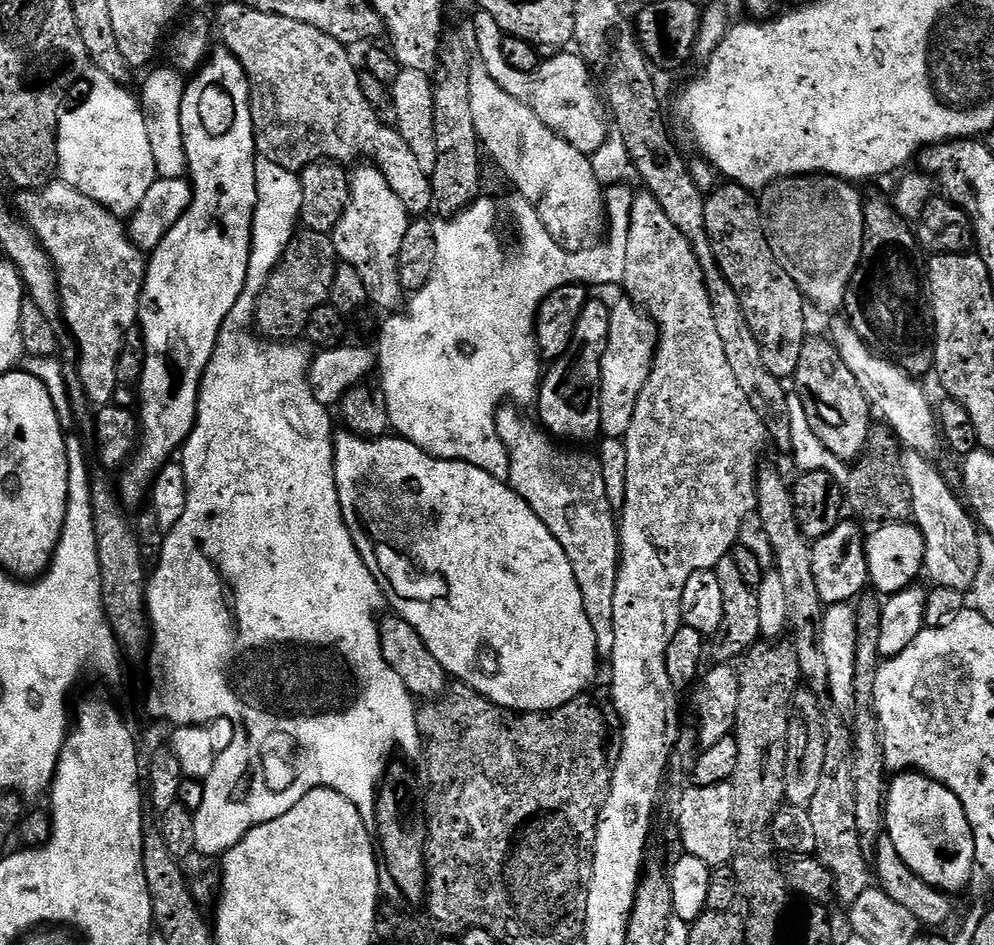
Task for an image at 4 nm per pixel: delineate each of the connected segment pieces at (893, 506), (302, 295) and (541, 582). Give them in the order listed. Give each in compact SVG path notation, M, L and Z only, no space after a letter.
M877 427L869 436L867 449L852 468L850 482L846 485L847 507L853 508L861 521L869 520L872 526L903 524L912 520L912 491L900 466L901 453L896 452L896 448L895 435L887 427Z
M307 230L297 231L290 242L290 246L286 246L286 250L282 254L278 266L270 274L270 278L262 290L260 299L255 301L255 327L265 337L271 338L276 342L292 342L297 338L303 337L308 331L310 314L314 314L314 310L318 310L323 304L329 303L328 295L330 294L330 286L334 286L334 274L336 273L337 263L336 247L329 233L309 232Z
M347 430L335 433L336 470L334 483L338 490L338 498L342 506L342 514L346 526L356 544L362 562L374 574L378 586L384 591L387 607L401 620L406 621L426 642L426 650L438 658L445 672L453 681L461 680L465 689L477 696L485 696L498 706L513 708L516 712L549 712L558 706L566 706L566 702L585 695L596 676L596 639L594 626L590 626L590 618L586 618L586 606L582 606L582 590L578 590L578 578L574 578L574 566L570 566L570 558L566 558L566 550L558 546L558 538L546 530L546 522L530 510L530 506L521 496L516 495L505 481L494 478L486 470L461 460L437 460L428 452L423 452L414 442L404 439L399 434L389 434L379 438L355 436Z

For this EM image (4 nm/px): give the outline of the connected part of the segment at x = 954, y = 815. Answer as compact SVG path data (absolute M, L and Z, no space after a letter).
M915 770L893 775L886 788L884 823L902 862L931 888L957 894L971 882L976 868L974 834L962 802L949 788Z

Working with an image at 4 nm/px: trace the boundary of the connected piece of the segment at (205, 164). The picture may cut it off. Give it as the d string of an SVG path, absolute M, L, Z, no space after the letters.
M227 46L213 47L204 67L185 83L182 110L180 111L180 125L182 126L186 172L190 177L192 185L192 201L187 210L182 214L182 218L178 218L176 225L168 231L166 238L162 238L162 242L151 252L150 259L147 261L148 273L144 276L144 289L140 295L140 311L138 313L138 328L139 331L144 331L144 344L142 343L144 369L140 375L140 383L138 385L140 438L132 459L128 461L123 469L122 475L119 477L121 480L118 480L120 499L128 506L140 504L143 500L145 503L152 482L158 473L160 473L160 469L175 457L172 455L179 448L180 452L185 447L188 437L193 435L196 427L196 403L200 397L200 383L204 377L204 371L210 362L210 358L217 355L220 334L225 331L227 325L224 323L230 320L230 317L235 313L238 298L244 295L244 287L246 286L246 274L248 273L250 250L252 249L252 223L254 222L254 210L256 209L256 162L258 153L256 151L252 115L250 114L250 90L248 89L246 70L242 66L242 62L238 62L238 58L234 58L234 54Z

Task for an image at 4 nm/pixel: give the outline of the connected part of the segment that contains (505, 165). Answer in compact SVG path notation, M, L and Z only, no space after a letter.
M482 66L473 67L470 74L470 110L474 110L474 130L478 134L483 151L487 155L488 152L492 155L493 162L508 175L509 182L520 191L517 193L523 199L529 200L534 210L538 210L538 218L542 218L546 230L550 230L550 234L559 244L573 250L583 248L605 231L605 189L594 176L589 157L574 150L570 142L566 142L554 130L550 130L550 126L546 126L530 106L506 94L506 90L502 90L498 82L494 82L494 78L490 78L490 74Z

